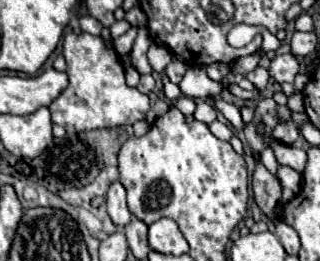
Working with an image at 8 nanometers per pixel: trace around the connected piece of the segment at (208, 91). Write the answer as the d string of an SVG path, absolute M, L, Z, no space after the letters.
M193 65L187 69L183 81L179 83L179 89L183 95L193 97L193 99L207 99L207 97L215 97L217 93L221 93L223 85L215 83L207 77L205 67L203 65Z

